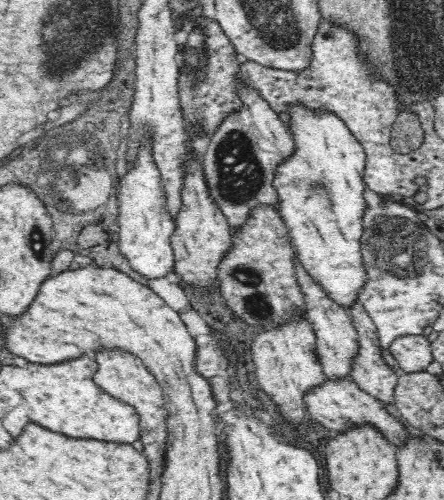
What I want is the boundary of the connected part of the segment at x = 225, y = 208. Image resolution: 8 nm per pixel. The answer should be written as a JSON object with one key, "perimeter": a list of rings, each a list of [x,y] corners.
{"perimeter":[[[246,77],[244,82],[235,83],[235,91],[242,101],[242,108],[232,110],[216,128],[201,162],[208,194],[226,216],[231,229],[243,226],[254,206],[278,206],[278,192],[273,186],[275,170],[295,150],[295,139],[289,128],[258,95],[258,90],[246,82]]]}

